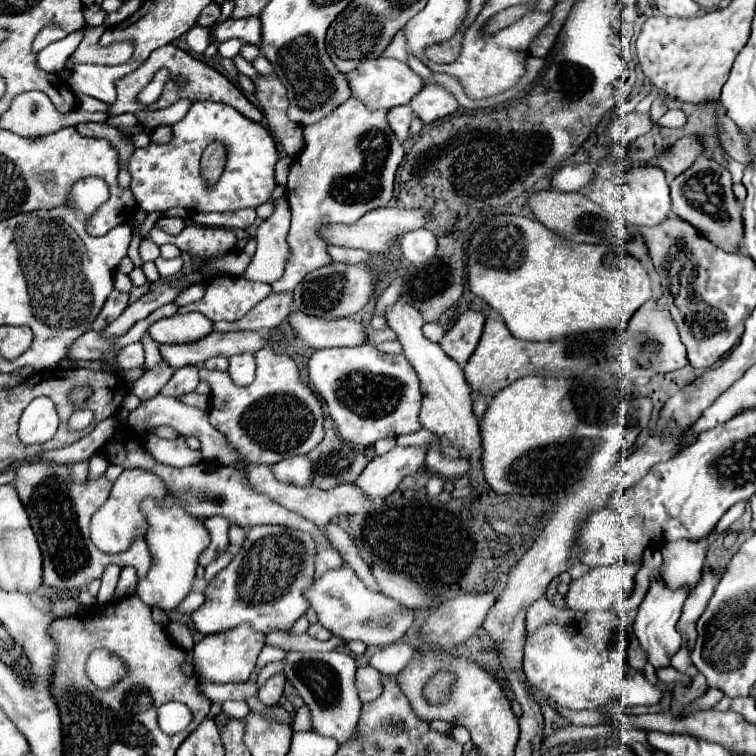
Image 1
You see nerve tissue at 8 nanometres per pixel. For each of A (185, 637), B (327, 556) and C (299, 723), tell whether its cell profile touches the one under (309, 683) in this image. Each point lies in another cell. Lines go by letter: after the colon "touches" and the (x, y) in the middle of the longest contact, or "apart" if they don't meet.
A: apart
B: apart
C: touches (308, 715)

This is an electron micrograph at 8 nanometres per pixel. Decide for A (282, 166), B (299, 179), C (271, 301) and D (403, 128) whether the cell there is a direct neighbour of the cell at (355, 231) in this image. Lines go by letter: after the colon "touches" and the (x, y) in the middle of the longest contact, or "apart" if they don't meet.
A: apart
B: touches (344, 223)
C: apart
D: apart

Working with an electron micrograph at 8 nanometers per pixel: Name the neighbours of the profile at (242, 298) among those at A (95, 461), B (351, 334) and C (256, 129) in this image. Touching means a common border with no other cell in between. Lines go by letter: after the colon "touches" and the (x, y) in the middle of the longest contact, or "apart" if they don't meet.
A: apart
B: apart
C: apart

